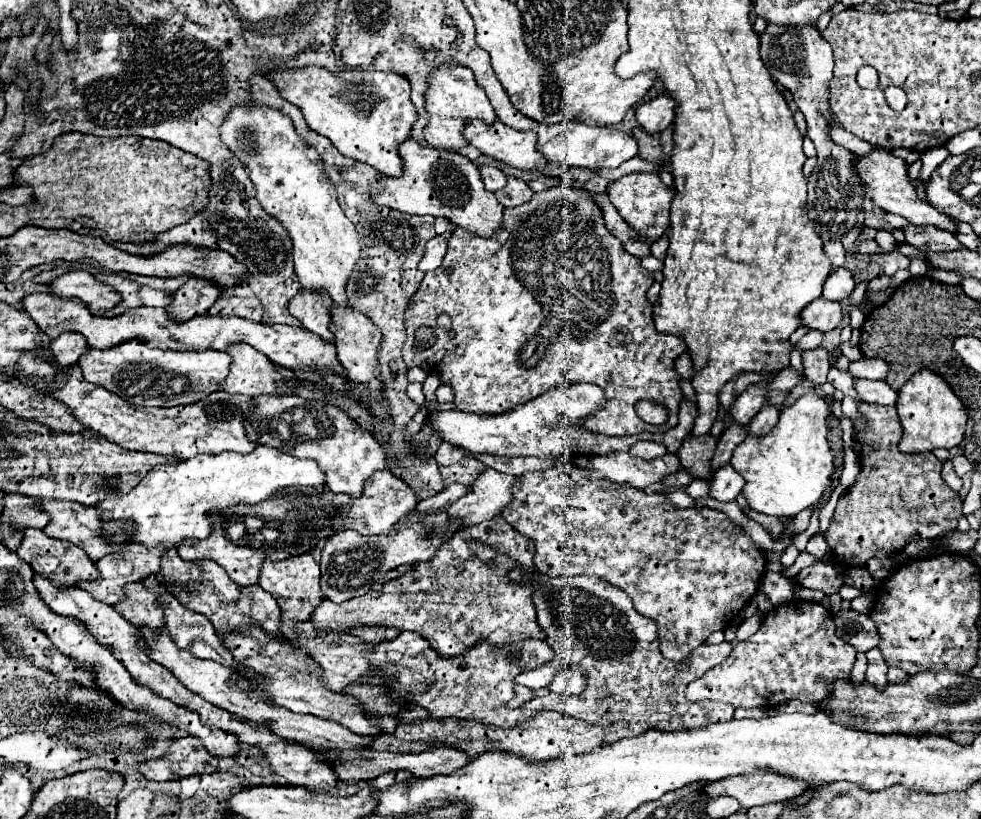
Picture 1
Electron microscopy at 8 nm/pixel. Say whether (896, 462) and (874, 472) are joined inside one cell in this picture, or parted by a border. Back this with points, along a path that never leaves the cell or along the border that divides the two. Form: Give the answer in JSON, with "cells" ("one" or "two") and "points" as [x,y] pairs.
{"cells":"one","points":[[885,471]]}

